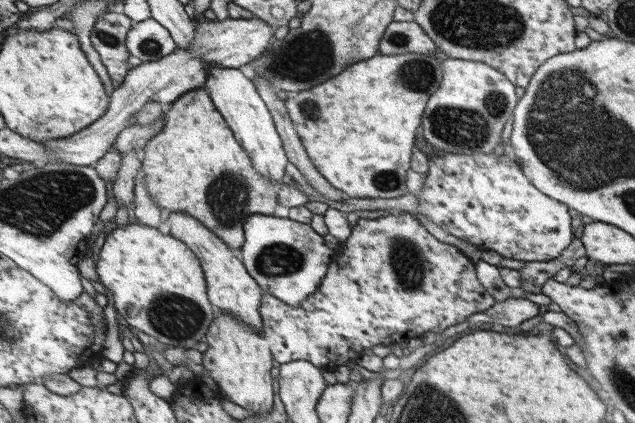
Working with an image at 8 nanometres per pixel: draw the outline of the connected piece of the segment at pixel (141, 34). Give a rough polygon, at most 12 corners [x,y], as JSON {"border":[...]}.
{"border":[[155,18],[137,22],[128,46],[144,63],[181,48]]}

